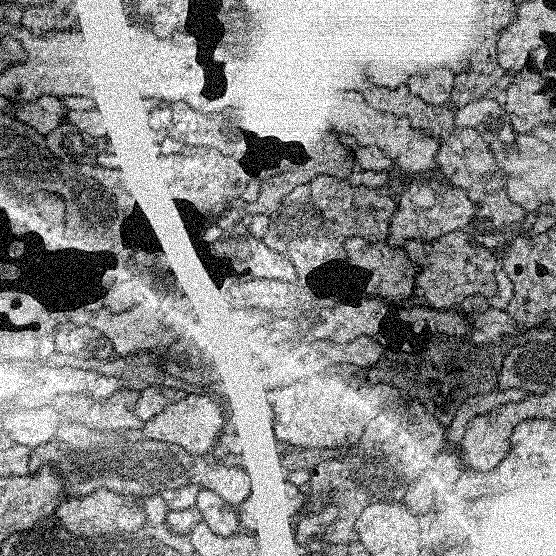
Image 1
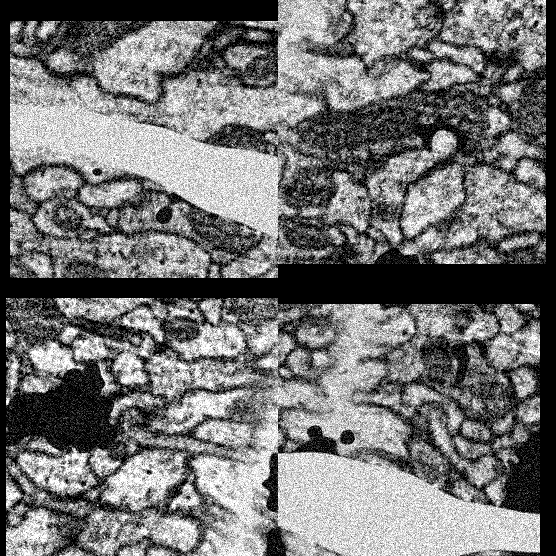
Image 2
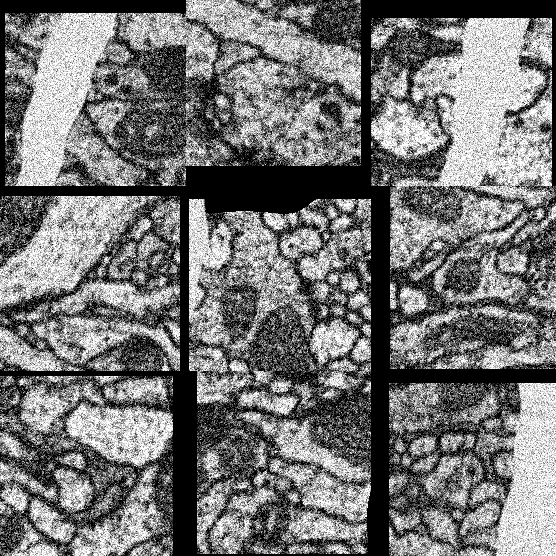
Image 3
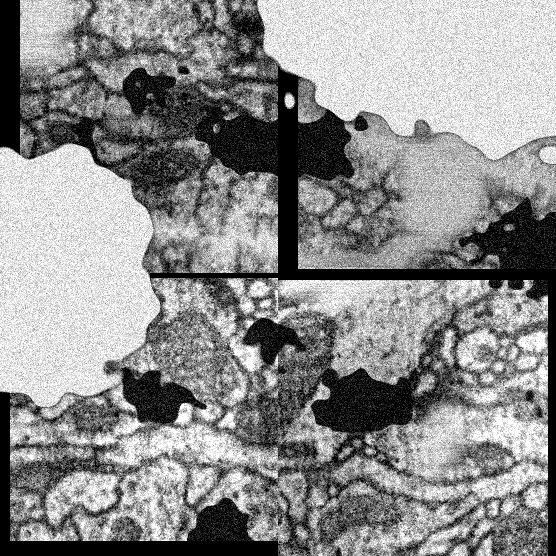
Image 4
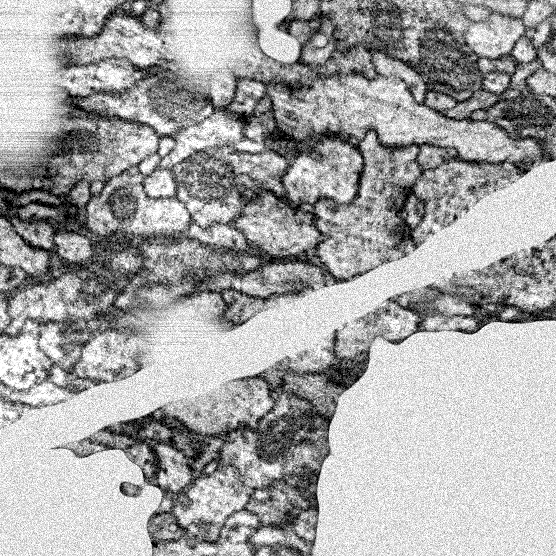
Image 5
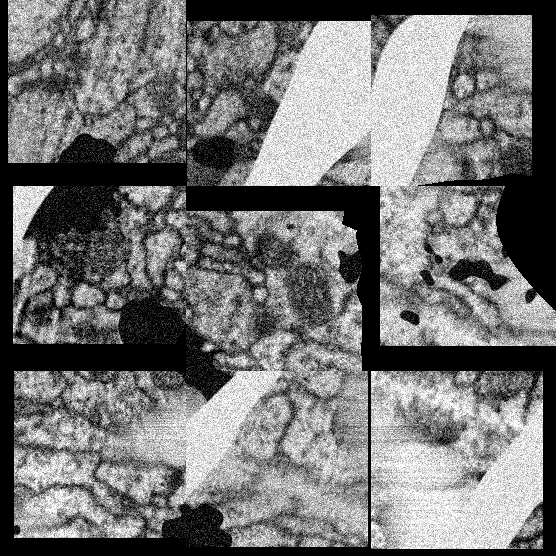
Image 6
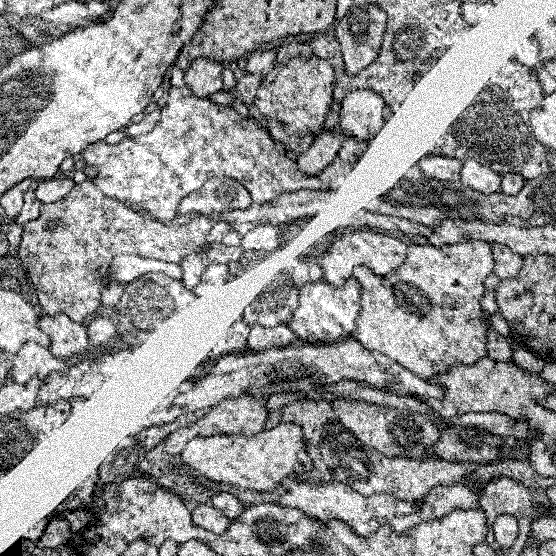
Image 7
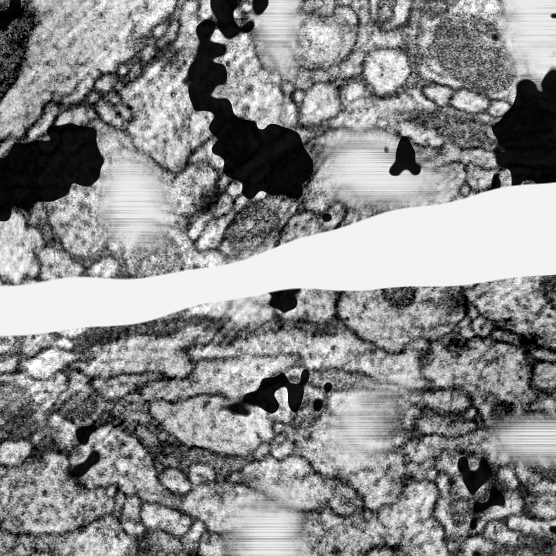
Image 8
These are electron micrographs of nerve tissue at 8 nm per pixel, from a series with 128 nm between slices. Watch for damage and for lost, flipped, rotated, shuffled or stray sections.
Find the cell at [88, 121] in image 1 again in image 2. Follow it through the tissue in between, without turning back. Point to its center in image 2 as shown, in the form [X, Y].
[114, 195]

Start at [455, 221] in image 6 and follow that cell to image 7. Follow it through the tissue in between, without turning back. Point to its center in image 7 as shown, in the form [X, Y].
[507, 265]

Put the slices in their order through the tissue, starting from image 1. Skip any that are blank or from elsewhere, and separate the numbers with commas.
1, 2, 5, 3, 4, 7, 8, 6

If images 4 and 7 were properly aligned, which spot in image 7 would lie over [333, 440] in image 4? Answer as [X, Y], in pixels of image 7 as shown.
[56, 160]

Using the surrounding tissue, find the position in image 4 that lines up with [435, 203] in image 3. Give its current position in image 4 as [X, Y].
[387, 520]

